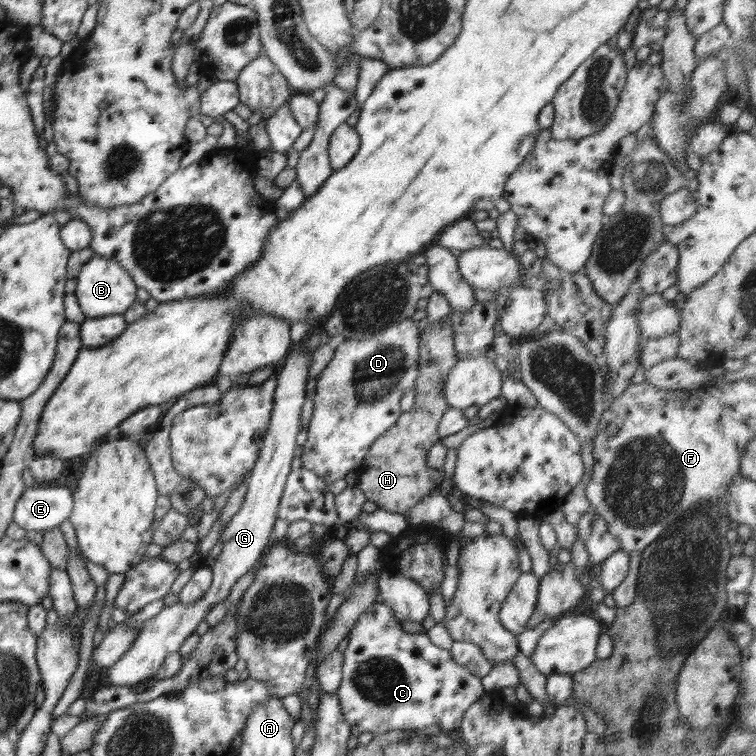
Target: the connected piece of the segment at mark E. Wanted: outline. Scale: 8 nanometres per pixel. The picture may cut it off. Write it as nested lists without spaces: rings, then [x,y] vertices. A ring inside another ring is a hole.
[[[36,486],[26,489],[13,512],[20,528],[44,533],[59,528],[73,508],[73,492],[62,486]]]

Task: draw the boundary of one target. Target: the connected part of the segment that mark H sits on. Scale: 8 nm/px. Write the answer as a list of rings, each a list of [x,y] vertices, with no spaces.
[[[449,317],[442,323],[426,326],[421,332],[418,351],[418,378],[413,387],[416,391],[414,407],[403,412],[394,426],[376,438],[364,458],[362,467],[357,470],[357,486],[366,499],[375,502],[379,508],[396,514],[404,514],[434,493],[445,479],[443,468],[429,468],[427,452],[440,440],[437,427],[449,407],[445,396],[446,380],[459,360],[454,349],[454,329]]]

